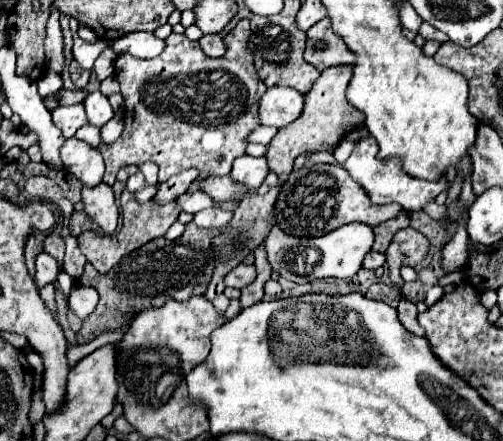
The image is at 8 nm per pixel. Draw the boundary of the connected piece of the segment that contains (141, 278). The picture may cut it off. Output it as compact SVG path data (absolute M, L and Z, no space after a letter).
M193 222L185 226L185 232L177 242L147 242L125 258L125 266L117 266L109 274L101 276L91 264L85 266L81 284L93 286L99 292L99 304L95 312L83 320L77 332L77 344L87 344L103 332L121 330L127 326L127 316L135 316L141 310L161 306L167 300L189 300L191 296L201 296L215 270L215 258L211 250L211 240L219 230L197 228Z

